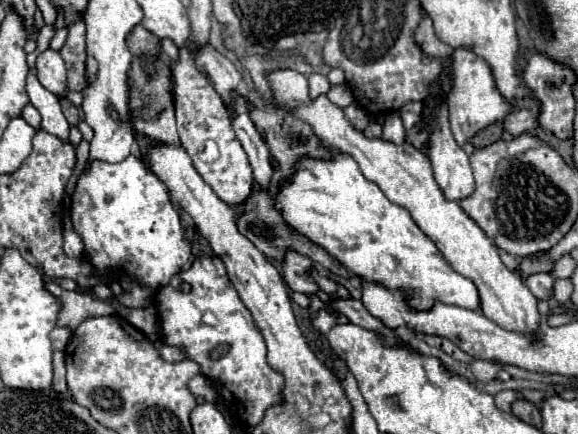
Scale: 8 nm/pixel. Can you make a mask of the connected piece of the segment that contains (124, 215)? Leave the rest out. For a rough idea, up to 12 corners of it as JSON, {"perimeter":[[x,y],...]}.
{"perimeter":[[133,154],[71,196],[83,258],[159,290],[191,256],[167,186]]}

